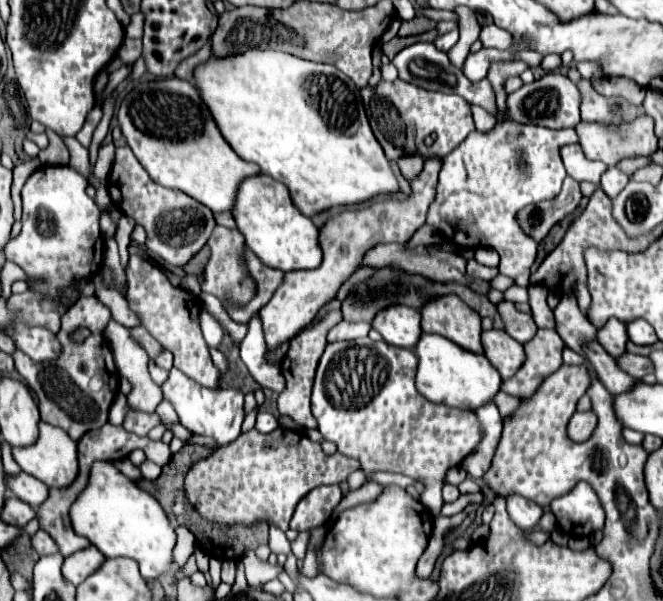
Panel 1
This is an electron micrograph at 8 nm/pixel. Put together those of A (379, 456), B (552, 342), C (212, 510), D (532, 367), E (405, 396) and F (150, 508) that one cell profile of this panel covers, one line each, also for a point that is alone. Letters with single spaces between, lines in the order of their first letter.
A E
B D
C
F

